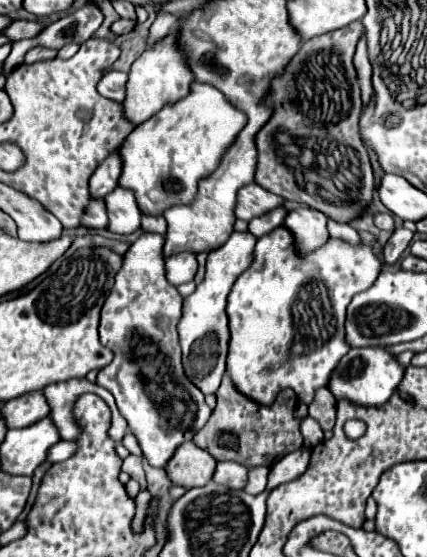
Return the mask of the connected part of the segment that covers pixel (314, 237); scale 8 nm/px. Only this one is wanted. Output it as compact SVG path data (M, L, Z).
M312 207L290 209L284 219L284 225L294 233L300 253L308 253L308 251L316 249L328 237L326 215Z

